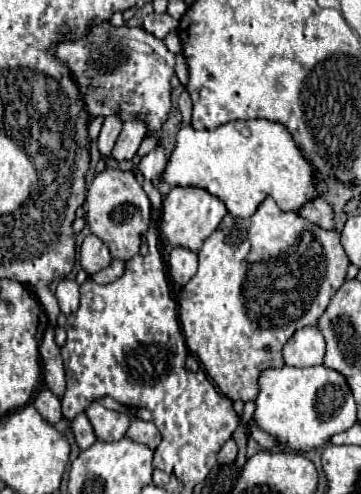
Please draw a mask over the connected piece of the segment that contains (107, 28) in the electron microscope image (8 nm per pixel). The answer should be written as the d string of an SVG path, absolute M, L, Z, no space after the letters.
M109 21L91 25L79 39L61 39L55 45L55 57L69 69L83 97L89 117L117 115L121 121L143 119L147 137L161 131L171 111L171 77L175 73L175 55L165 43L143 27L113 27Z

